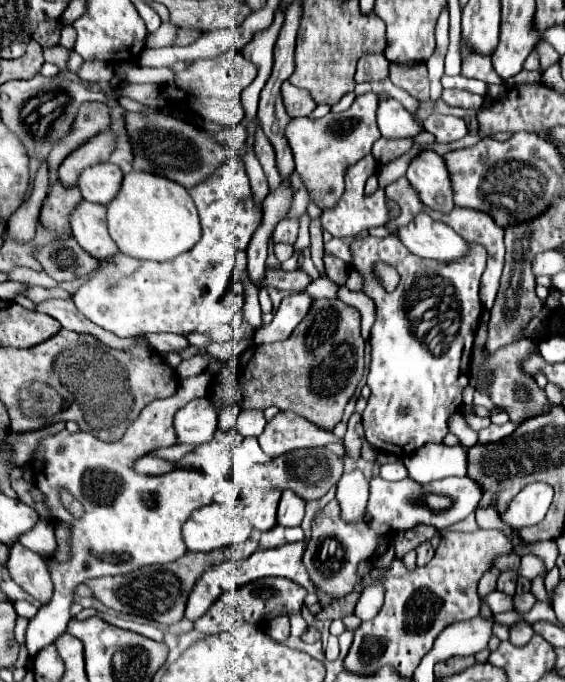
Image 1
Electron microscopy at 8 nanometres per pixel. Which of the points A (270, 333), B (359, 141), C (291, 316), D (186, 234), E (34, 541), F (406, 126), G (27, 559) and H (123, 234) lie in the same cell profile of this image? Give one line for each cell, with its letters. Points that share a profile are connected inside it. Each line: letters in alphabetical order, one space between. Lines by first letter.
A C
B
D H
E
F
G

